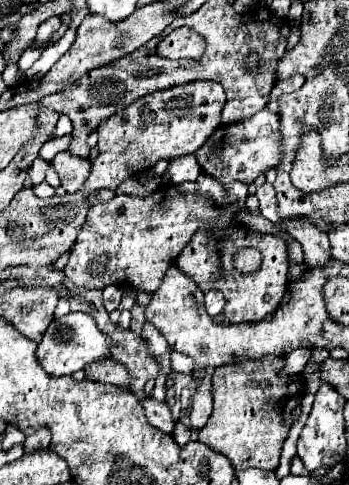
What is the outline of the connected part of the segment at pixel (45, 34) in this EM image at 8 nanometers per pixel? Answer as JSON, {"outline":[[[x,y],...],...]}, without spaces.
{"outline":[[[49,17],[37,31],[35,41],[47,41],[61,27],[61,17]]]}

